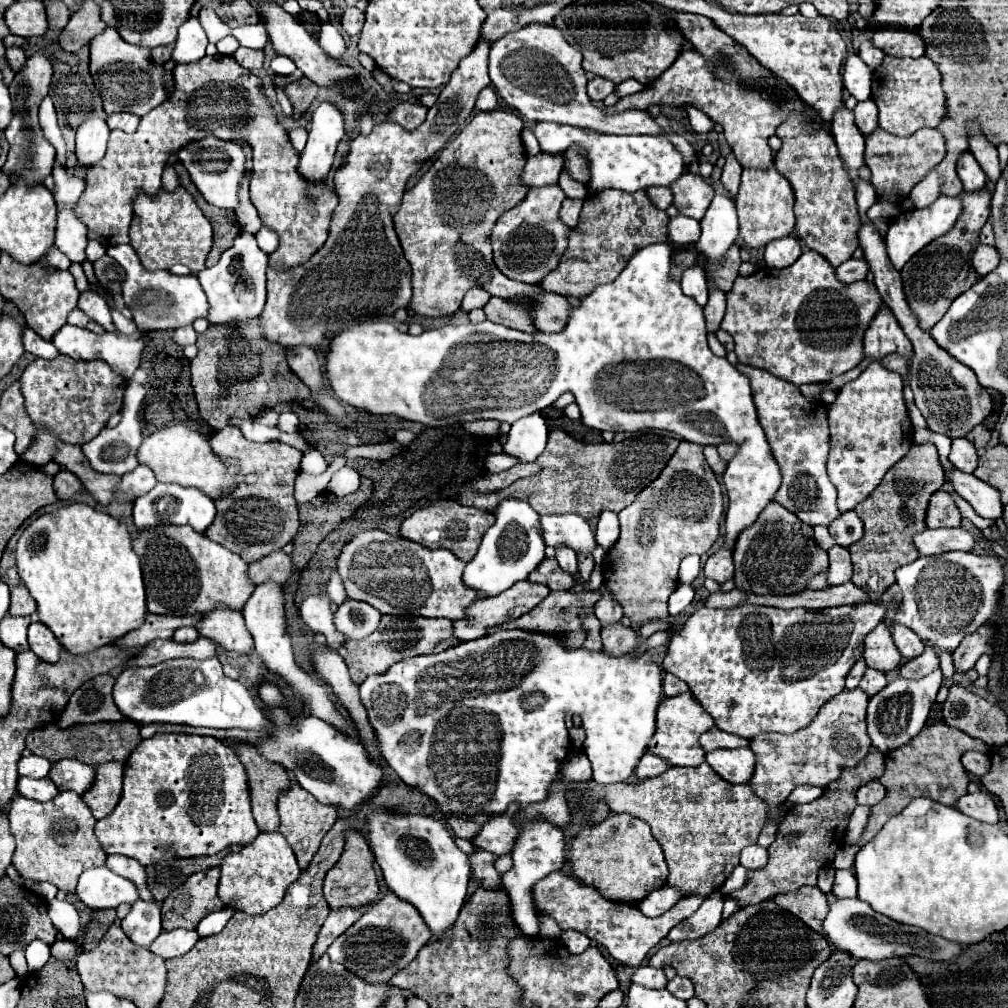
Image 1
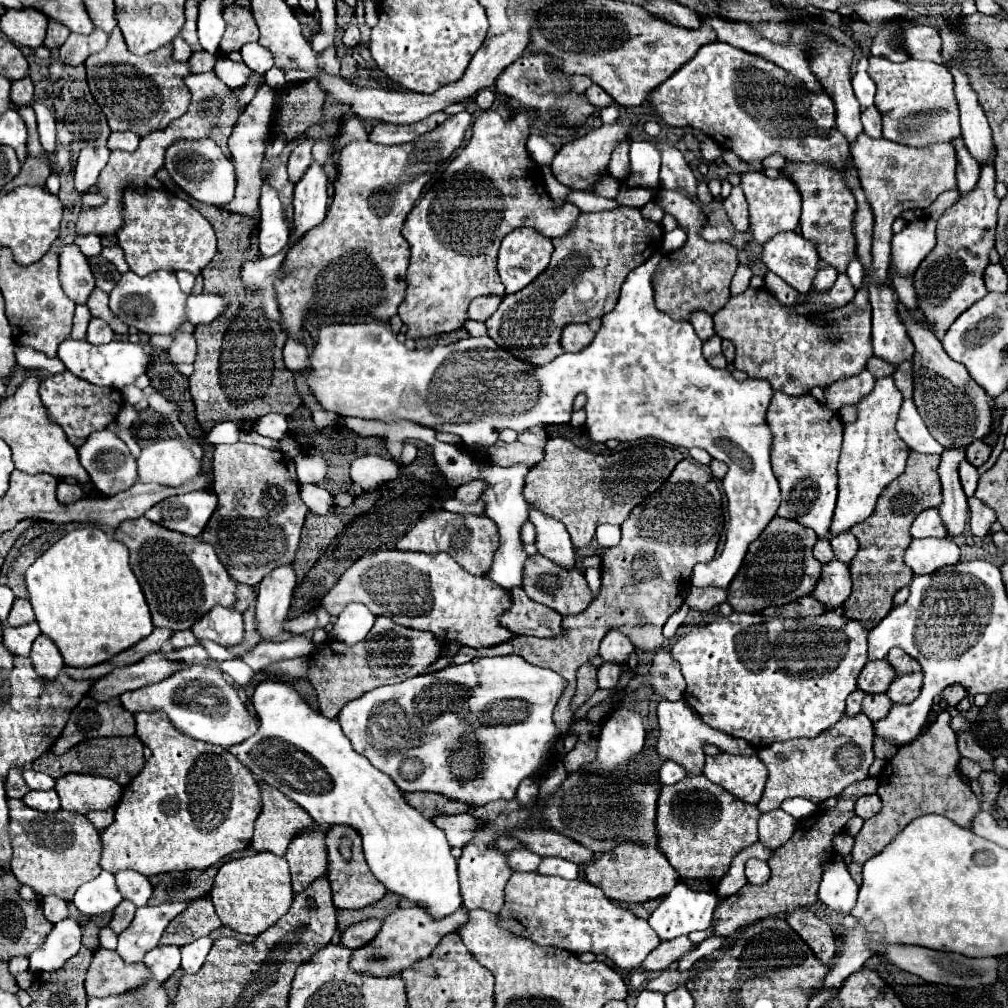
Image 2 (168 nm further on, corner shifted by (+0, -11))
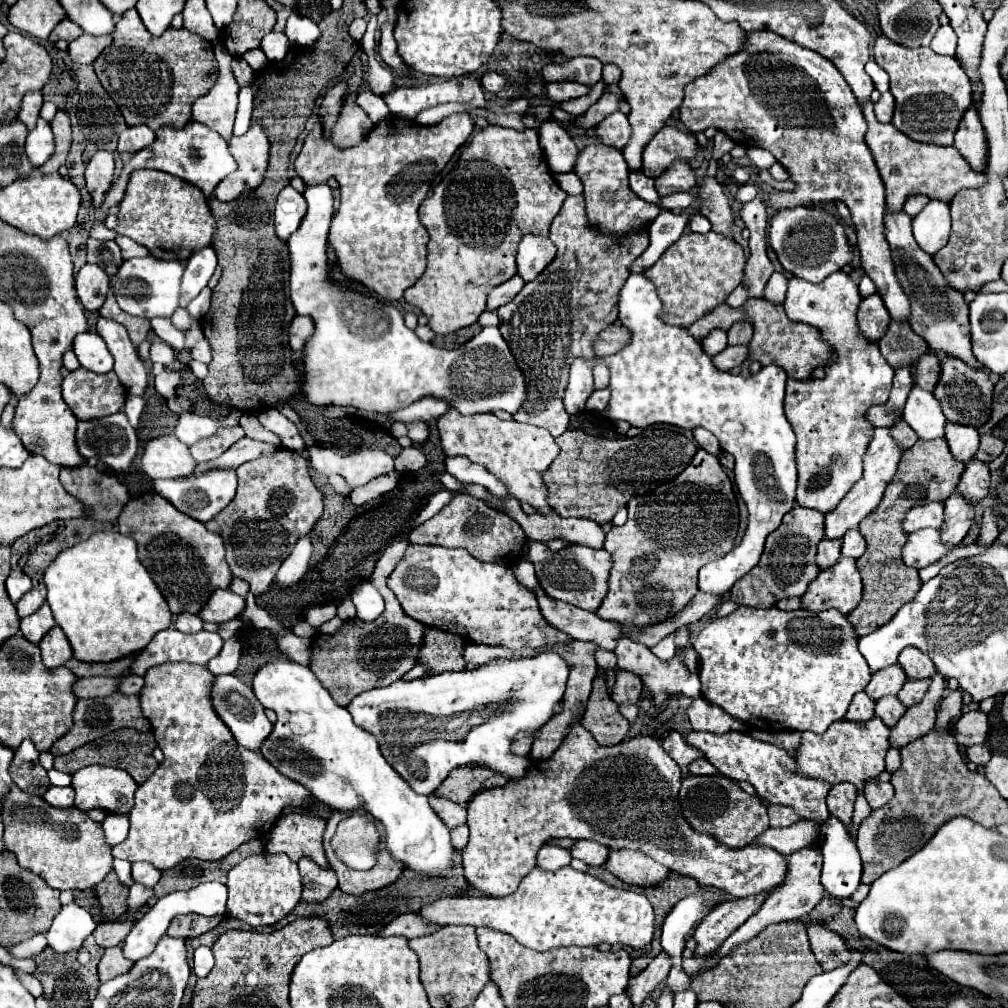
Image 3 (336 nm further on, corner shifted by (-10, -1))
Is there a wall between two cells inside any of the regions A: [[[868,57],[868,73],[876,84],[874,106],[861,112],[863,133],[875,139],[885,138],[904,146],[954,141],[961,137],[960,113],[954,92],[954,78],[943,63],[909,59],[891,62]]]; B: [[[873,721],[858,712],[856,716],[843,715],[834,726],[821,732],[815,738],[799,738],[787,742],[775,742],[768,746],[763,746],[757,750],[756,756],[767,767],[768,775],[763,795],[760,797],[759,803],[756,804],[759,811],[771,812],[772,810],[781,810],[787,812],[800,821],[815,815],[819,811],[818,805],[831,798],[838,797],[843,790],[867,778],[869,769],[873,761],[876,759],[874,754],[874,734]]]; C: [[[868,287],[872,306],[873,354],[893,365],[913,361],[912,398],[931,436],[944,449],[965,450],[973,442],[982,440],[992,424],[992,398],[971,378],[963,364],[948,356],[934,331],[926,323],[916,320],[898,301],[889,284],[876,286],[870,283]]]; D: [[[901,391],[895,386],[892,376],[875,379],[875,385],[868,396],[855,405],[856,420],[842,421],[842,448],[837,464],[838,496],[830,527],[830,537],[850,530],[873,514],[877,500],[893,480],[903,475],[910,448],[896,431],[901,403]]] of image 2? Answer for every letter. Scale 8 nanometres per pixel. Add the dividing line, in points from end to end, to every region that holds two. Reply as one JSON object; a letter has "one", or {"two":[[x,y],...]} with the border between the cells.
{"A":{"two":[[874,106],[881,116],[882,137]]},"B":{"two":[[817,805],[808,799],[794,796],[785,799],[780,804],[781,806]]},"C":{"two":[[899,302],[897,304],[897,315],[904,325],[913,346],[912,359]]},"D":"one"}

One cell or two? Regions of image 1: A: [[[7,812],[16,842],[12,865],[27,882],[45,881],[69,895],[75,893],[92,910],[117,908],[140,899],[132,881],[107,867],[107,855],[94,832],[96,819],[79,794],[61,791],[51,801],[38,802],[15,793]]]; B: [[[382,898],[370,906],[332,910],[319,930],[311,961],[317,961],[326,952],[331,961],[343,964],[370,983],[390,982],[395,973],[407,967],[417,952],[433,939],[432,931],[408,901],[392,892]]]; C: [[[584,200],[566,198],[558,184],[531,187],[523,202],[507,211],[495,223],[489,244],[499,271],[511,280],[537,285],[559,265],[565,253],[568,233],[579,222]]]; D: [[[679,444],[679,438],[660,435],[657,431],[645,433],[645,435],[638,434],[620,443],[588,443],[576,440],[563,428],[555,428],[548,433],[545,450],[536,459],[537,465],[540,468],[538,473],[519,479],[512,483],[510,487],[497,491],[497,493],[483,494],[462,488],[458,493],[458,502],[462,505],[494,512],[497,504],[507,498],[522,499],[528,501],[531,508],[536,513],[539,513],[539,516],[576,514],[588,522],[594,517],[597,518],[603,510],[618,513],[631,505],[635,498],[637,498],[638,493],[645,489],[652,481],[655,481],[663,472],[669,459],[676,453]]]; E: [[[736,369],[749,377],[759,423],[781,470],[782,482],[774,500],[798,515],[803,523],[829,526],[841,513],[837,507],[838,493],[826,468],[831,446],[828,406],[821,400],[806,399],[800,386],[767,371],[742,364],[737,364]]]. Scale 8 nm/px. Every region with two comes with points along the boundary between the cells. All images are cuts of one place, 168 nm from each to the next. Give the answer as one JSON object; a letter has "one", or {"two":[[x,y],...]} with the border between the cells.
{"A":{"two":[[105,864],[87,868],[78,877],[75,892]]},"B":{"two":[[368,906],[363,914],[326,951]]},"C":{"two":[[565,197],[560,204],[558,218],[570,227]]},"D":"one","E":"one"}

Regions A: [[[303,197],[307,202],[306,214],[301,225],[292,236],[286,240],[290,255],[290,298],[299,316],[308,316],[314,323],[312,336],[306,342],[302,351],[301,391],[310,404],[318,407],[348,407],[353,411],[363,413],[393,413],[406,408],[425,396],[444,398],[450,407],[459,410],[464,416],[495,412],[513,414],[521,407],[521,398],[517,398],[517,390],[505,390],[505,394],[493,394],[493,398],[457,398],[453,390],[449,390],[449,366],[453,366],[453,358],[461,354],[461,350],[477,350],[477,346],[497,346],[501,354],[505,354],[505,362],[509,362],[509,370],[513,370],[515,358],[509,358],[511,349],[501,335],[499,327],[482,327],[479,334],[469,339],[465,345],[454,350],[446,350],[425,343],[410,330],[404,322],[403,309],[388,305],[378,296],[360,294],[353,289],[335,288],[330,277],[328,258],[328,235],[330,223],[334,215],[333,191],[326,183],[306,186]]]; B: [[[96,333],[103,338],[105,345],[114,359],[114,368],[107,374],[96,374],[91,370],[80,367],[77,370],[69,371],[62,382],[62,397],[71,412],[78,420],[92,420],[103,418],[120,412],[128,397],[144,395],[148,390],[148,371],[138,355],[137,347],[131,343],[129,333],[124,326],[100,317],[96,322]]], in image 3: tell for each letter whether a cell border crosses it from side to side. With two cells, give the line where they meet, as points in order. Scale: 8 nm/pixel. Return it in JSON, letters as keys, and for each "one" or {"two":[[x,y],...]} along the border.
{"A":"one","B":{"two":[[112,371],[118,377],[118,381],[127,395]]}}

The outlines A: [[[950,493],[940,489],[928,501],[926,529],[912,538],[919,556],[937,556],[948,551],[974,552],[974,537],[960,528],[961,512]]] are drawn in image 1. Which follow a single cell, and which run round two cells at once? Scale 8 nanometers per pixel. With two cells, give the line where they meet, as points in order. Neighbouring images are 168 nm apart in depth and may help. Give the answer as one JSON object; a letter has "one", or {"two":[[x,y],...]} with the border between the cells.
{"A":{"two":[[959,527],[941,526],[926,528]]}}

